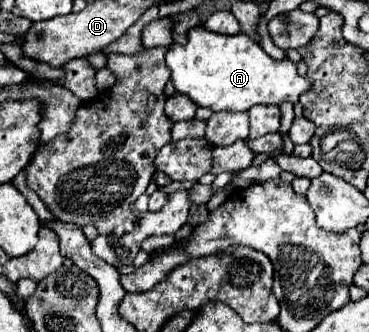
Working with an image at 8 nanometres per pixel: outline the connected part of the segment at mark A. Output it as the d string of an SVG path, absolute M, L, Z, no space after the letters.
M197 25L189 29L187 43L171 43L165 53L171 83L177 93L185 93L197 107L219 111L247 111L257 103L281 105L283 101L297 103L299 95L311 87L307 77L297 73L295 63L289 59L277 61L269 57L259 43L245 33L221 35Z

